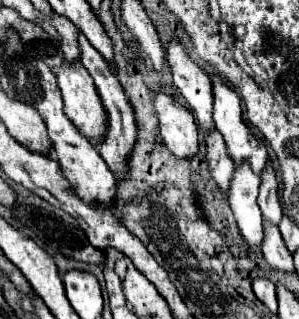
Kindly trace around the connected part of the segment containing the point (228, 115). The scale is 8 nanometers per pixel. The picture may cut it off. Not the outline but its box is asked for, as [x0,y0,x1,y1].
[210,76,268,176]

